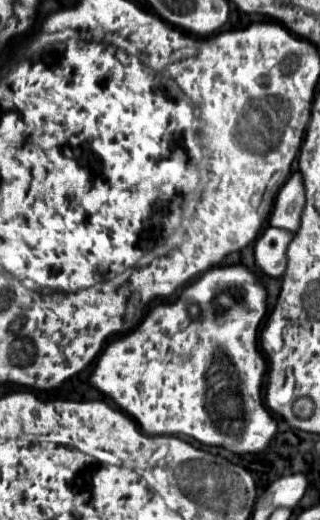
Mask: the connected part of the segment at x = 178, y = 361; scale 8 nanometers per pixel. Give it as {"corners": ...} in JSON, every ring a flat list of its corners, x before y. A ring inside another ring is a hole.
{"corners":[[235,264,235,266,217,266,215,270,207,270,207,274,203,274,199,280,195,280,191,286,187,286,185,290,183,290,183,294,179,296,179,300,175,302,175,304,159,304,159,306,155,306,147,316,145,316,145,320,137,326,137,330,133,330,133,332,129,332,129,334,123,334,123,336,117,336,117,338,113,338,107,346,105,346,105,350,103,350,103,358,99,356,99,360,97,360,97,368,95,368,95,372,93,372,93,376,89,378,89,382,91,382,91,386,95,386,99,392,103,392,105,396,109,396,125,414,129,414,131,418,135,418,137,422,139,422,139,426,147,432,147,434,185,434,185,436,191,436,191,438,195,438,195,440,199,440,201,444,207,444,207,446,223,446,223,448,227,448,229,452,235,452,235,454,257,454,257,452,263,452,267,446,269,446,269,442,273,440,273,436,275,436,275,432,277,432,277,420,269,414,269,410,267,408,263,408,263,400,261,400,261,382,263,382,263,376,265,376,265,372,267,372,267,364,265,364,265,358,261,356,261,352,259,352,259,348,257,348,257,328,259,328,259,322,261,322,261,318,265,316,265,298,267,298,267,292,265,292,265,288,261,286,261,282,259,282,259,278,257,278,257,274,253,274,253,272,249,272,245,266,241,266,241,264],[241,398,243,400,253,400,253,402,243,402,243,428,241,428,241,434,239,436,235,436,235,434,229,434,229,432,219,432,219,428,215,426,215,422,209,418,209,412,211,412,211,416,213,418,221,418,221,422,219,422,219,426,241,426]]}

